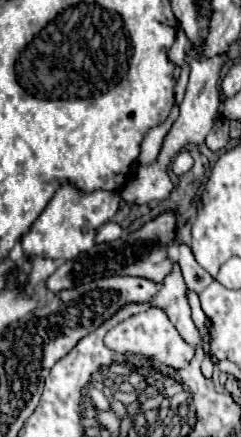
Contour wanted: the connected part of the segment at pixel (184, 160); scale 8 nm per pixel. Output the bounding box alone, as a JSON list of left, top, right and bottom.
[172,152,194,176]

